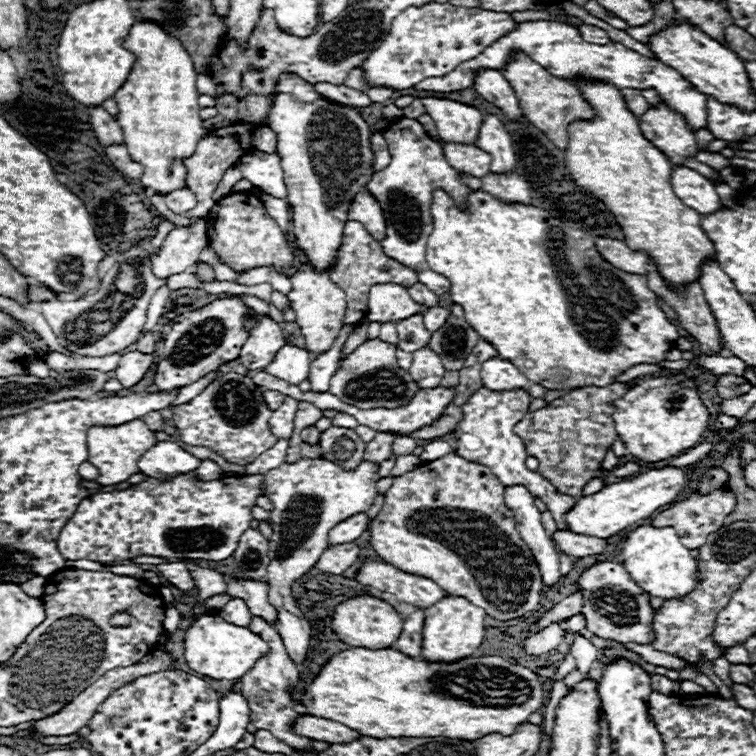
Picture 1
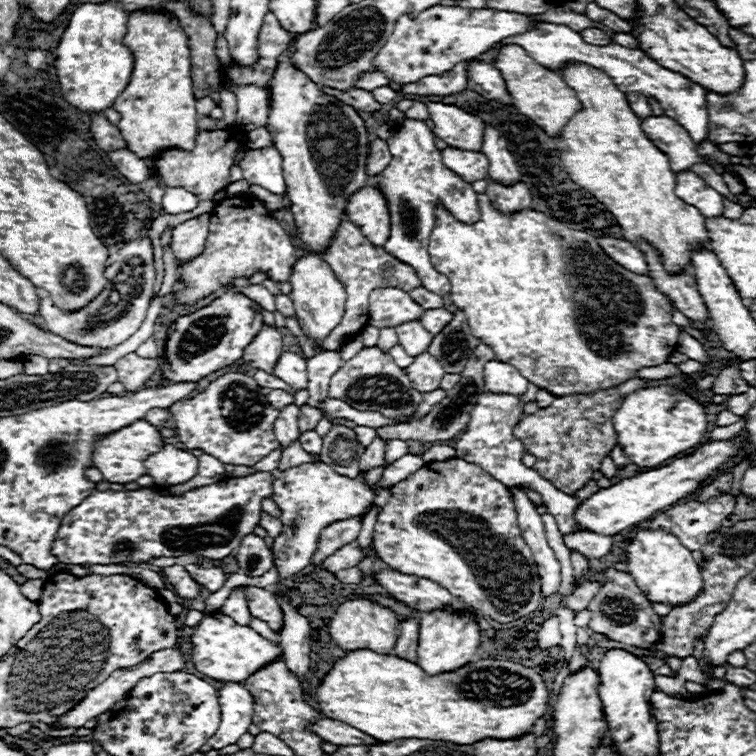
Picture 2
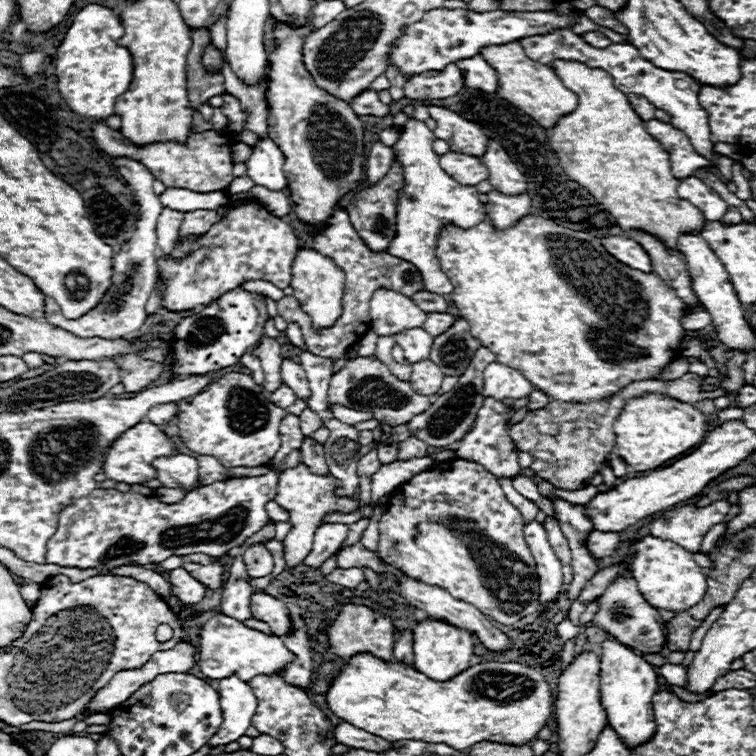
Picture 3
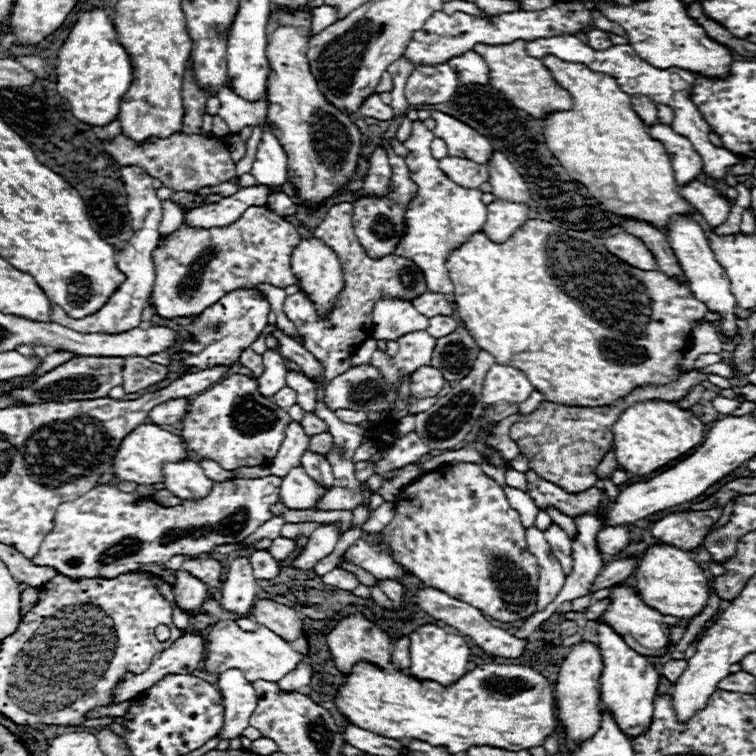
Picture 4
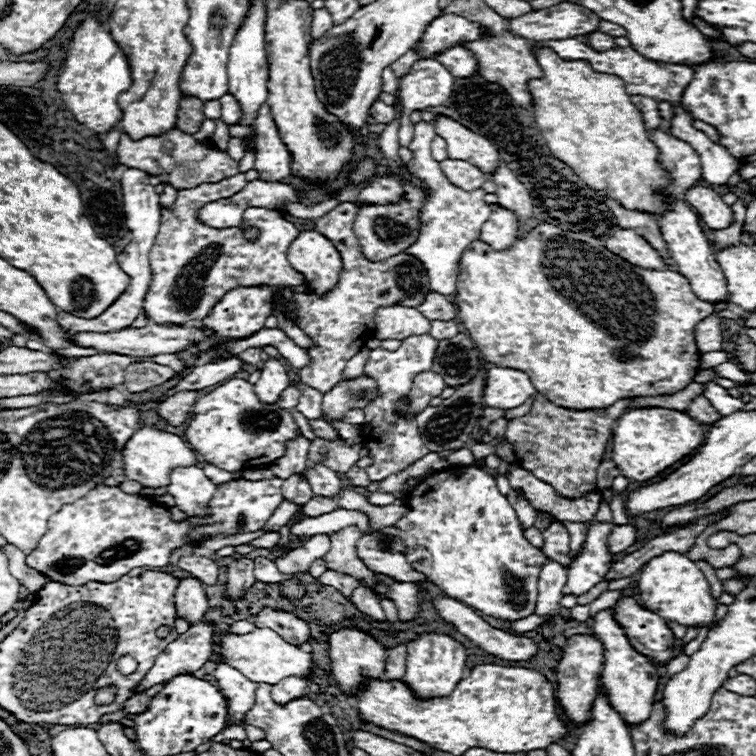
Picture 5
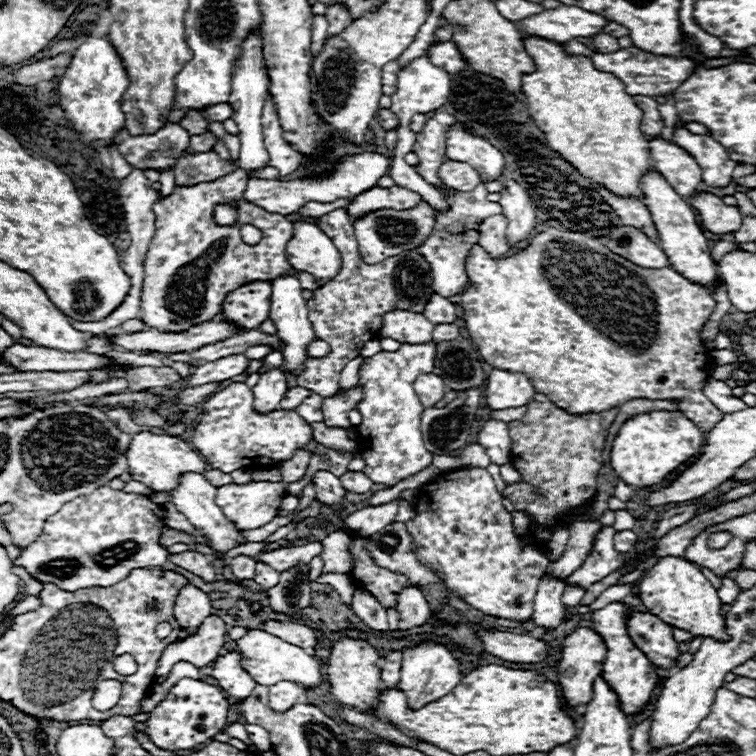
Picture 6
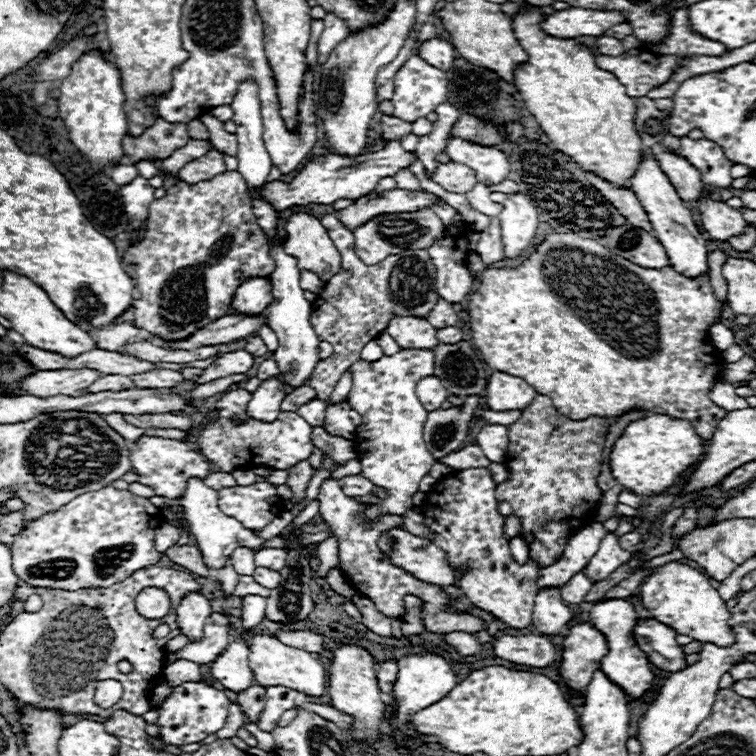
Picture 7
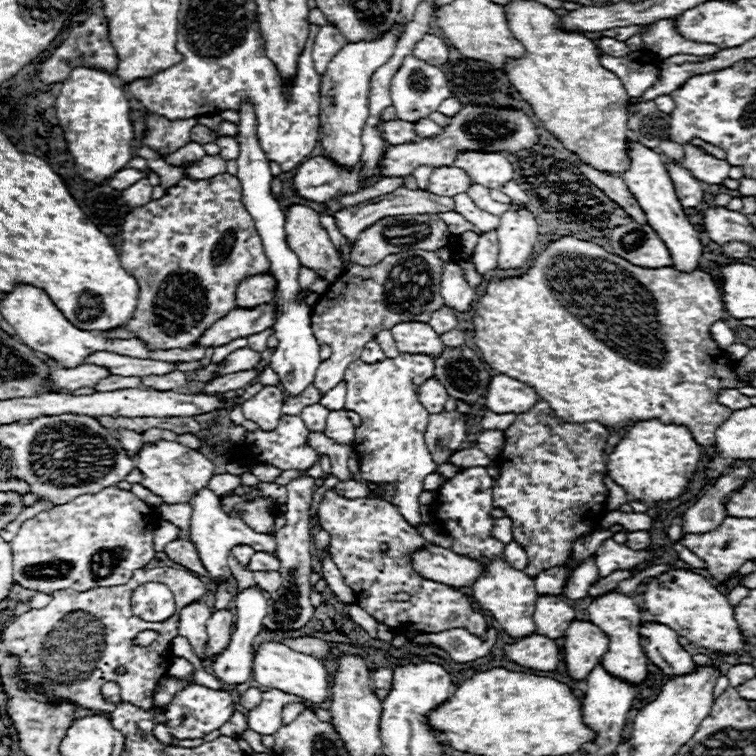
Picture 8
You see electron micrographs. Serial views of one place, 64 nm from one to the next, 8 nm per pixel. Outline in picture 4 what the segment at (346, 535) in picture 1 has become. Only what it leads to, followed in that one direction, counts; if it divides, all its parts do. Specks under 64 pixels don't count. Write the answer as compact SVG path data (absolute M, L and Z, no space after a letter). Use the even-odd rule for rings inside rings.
M322 526L322 528L318 528L318 530L310 536L306 548L304 548L298 556L288 558L286 564L292 566L292 568L300 568L300 570L310 570L310 568L314 568L314 564L316 564L318 560L322 560L324 556L328 556L328 554L334 550L340 534L342 534L342 530L338 530L338 528L334 528L334 526Z

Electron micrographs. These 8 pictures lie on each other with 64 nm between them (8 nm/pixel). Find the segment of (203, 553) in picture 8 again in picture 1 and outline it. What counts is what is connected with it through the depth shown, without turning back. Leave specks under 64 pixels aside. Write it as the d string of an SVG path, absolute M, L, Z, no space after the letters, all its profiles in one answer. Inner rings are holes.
M158 442L138 462L142 474L152 478L162 478L162 480L196 470L198 464L200 460L188 454L186 450L182 450L176 442Z

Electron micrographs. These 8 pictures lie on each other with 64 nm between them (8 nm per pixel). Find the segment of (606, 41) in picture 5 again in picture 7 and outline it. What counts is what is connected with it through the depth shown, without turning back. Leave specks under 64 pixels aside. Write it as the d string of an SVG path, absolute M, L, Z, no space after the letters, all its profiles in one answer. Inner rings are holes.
M600 36L596 40L596 48L600 54L606 54L606 56L618 56L618 54L624 54L624 46L620 40L612 38L612 36Z

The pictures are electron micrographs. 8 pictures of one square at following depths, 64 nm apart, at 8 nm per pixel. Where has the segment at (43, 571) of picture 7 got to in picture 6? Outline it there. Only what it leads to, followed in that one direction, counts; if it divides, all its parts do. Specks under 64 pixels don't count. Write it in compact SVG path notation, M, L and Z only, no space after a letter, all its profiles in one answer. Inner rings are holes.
M100 486L46 518L42 534L30 546L20 548L20 556L14 562L38 582L56 584L68 592L90 586L114 586L134 568L156 568L168 560L168 550L158 544L166 528L164 510L160 506L154 508L148 496Z

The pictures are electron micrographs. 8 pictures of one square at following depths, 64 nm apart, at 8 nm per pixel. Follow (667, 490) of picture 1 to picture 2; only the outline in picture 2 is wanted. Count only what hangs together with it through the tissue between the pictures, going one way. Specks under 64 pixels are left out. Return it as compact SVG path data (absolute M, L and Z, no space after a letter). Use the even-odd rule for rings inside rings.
M738 432L728 440L706 442L702 446L698 446L694 450L694 454L678 458L670 466L654 468L654 470L642 472L634 478L622 480L610 488L598 490L594 496L590 496L588 500L584 500L580 504L580 508L576 510L576 518L578 518L578 522L582 522L582 530L596 532L596 534L608 534L608 536L618 534L642 520L652 518L652 514L660 512L662 508L696 492L704 480L714 476L722 468L722 464L730 462L734 456L738 456L742 450L746 450L746 446L748 446L746 432Z

